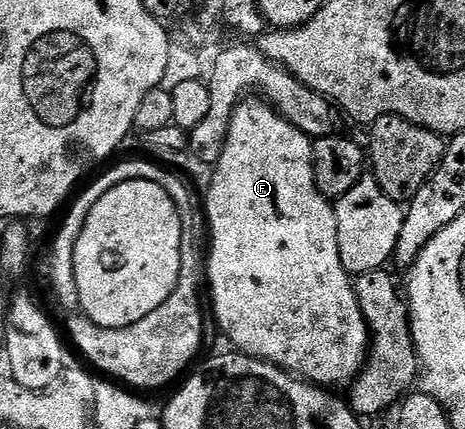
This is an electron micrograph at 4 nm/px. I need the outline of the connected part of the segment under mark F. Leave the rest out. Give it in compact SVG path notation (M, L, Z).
M246 97L238 103L231 117L231 125L227 133L227 141L219 161L215 164L214 179L204 196L203 211L209 214L209 227L213 230L213 248L207 259L207 287L213 290L213 311L217 314L217 323L221 331L234 343L236 350L253 359L263 359L276 367L284 367L286 371L325 389L337 389L340 383L349 385L361 374L367 363L371 346L369 326L365 323L363 313L359 309L357 288L348 269L343 265L343 257L339 255L339 229L334 204L322 195L317 188L313 172L313 140L304 135L291 121L287 121L272 103L264 98Z

